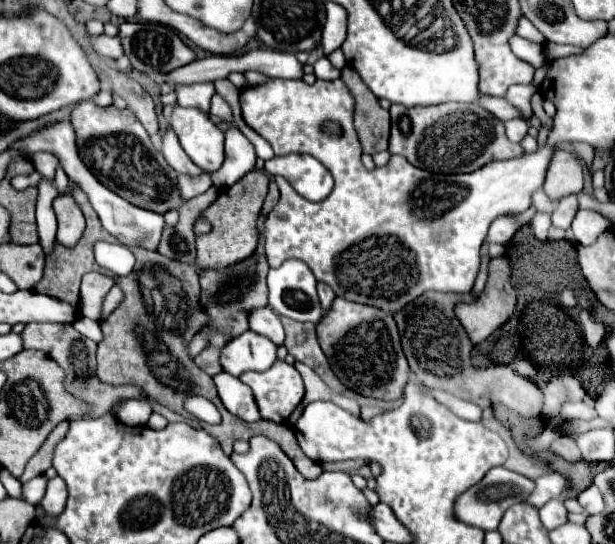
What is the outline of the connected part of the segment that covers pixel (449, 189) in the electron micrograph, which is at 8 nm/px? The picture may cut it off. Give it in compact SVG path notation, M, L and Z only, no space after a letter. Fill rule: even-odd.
M269 77L261 85L241 89L239 105L245 123L269 141L275 155L313 155L317 161L323 161L323 165L333 173L335 179L331 195L319 203L311 203L297 195L283 177L275 177L281 199L267 215L263 229L269 267L279 267L285 259L291 257L301 259L311 267L317 281L327 283L337 297L371 305L393 315L425 291L471 291L479 271L479 247L485 241L489 225L501 215L519 215L531 205L531 195L543 187L545 171L553 153L553 147L543 145L533 155L525 153L523 157L513 161L491 161L483 169L467 175L435 175L425 169L413 167L409 161L405 161L405 157L391 157L385 167L367 171L361 165L361 147L353 129L353 97L341 79L317 79L313 85L307 85L303 81ZM327 119L341 125L341 137L333 137L321 131L321 123Z

